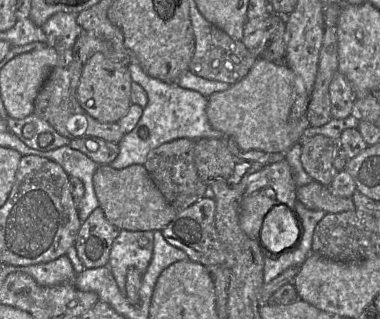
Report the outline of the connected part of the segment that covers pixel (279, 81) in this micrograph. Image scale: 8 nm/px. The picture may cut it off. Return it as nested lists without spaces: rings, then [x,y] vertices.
[[[258,57],[253,67],[249,71],[249,73],[243,79],[232,84],[227,90],[215,92],[207,97],[208,99],[207,109],[206,109],[207,118],[213,129],[220,131],[223,134],[232,136],[241,150],[244,150],[244,151],[261,150],[269,154],[286,153],[294,144],[299,142],[299,141],[294,142],[287,131],[288,118],[289,118],[291,107],[295,99],[295,94],[296,94],[295,73],[286,64],[273,63],[261,57]]]

